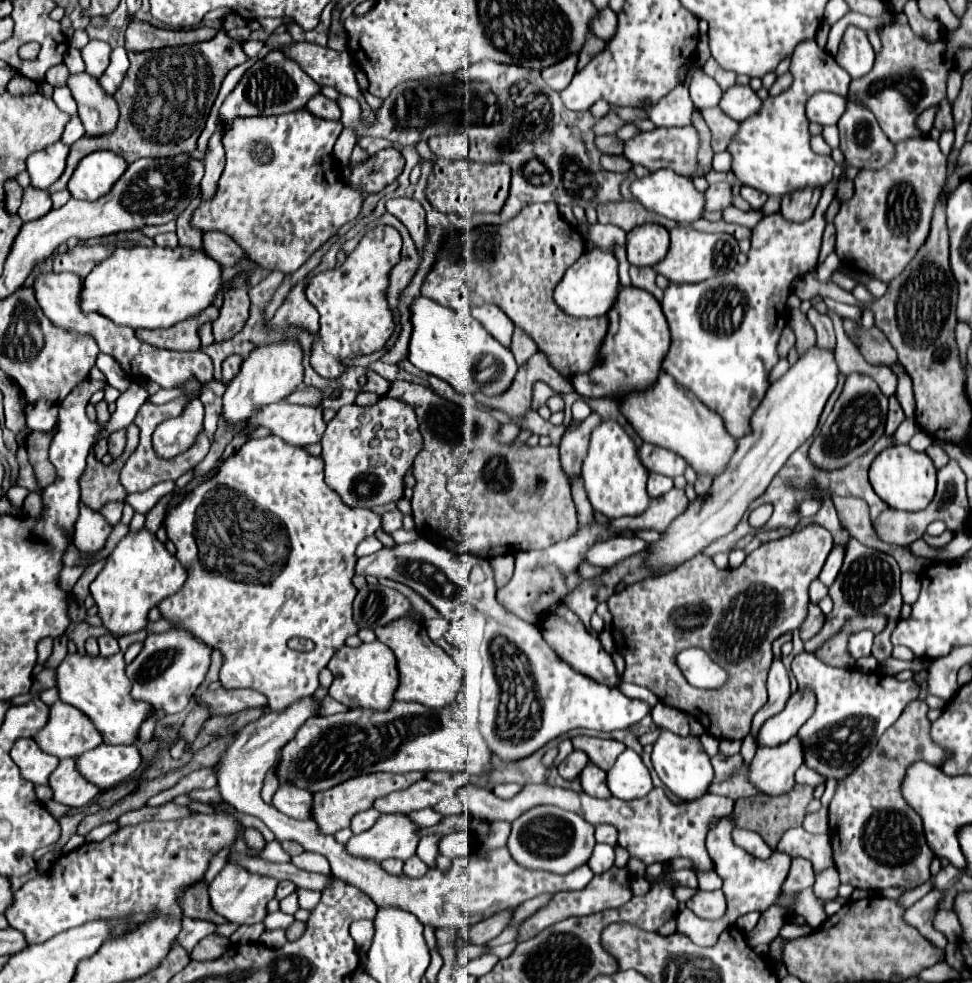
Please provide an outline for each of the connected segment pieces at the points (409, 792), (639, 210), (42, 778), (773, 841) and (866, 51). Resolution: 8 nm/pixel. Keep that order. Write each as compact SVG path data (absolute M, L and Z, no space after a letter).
M420 780L402 792L392 792L374 802L374 808L382 814L408 814L422 808L432 808L434 802L440 802L446 796L446 788L442 784Z
M620 200L620 202L610 202L610 204L598 206L598 222L600 224L620 226L626 232L630 232L632 228L642 226L646 222L662 224L666 230L672 230L676 226L676 222L654 214L654 212L646 210L644 206L638 206L638 202L628 202L628 200Z
M18 738L12 746L10 758L20 768L22 778L26 778L34 784L46 784L48 776L56 770L58 762L60 762L52 754L42 752L32 738Z
M794 784L794 788L782 796L760 794L760 796L752 796L752 798L740 798L740 800L736 800L736 806L734 806L730 818L734 818L736 828L744 828L744 830L752 830L752 832L760 834L762 840L774 850L786 830L802 826L804 810L806 810L808 802L812 800L812 792L814 792L812 786Z
M848 26L844 38L840 42L840 50L836 62L852 76L860 78L868 74L874 66L874 50L864 30L856 26Z

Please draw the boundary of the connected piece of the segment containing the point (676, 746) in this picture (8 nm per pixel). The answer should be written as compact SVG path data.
M660 728L660 736L658 736L658 740L654 744L654 752L652 752L652 764L654 764L654 770L660 776L660 780L666 784L666 788L680 800L692 802L694 798L706 794L714 780L714 770L712 770L710 758L704 752L700 740L692 738L692 736L684 736L684 738L676 736L676 734L668 732L666 728Z

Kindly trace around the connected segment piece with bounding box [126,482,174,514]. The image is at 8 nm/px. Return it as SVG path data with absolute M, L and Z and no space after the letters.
M162 482L162 484L156 484L156 486L152 486L150 490L146 490L146 492L142 492L142 494L128 494L128 496L126 496L126 502L128 502L136 512L146 514L148 510L154 508L154 504L156 504L162 496L166 496L166 494L172 492L172 490L174 490L174 482Z

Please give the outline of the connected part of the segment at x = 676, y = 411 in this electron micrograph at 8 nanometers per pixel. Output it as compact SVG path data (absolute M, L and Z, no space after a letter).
M666 372L660 374L658 382L654 382L650 390L640 390L638 394L626 394L626 398L620 398L620 406L622 416L626 416L634 432L644 442L676 452L698 474L710 474L716 478L724 472L732 452L736 450L736 438L724 430L722 418L706 408L690 390L676 384Z

